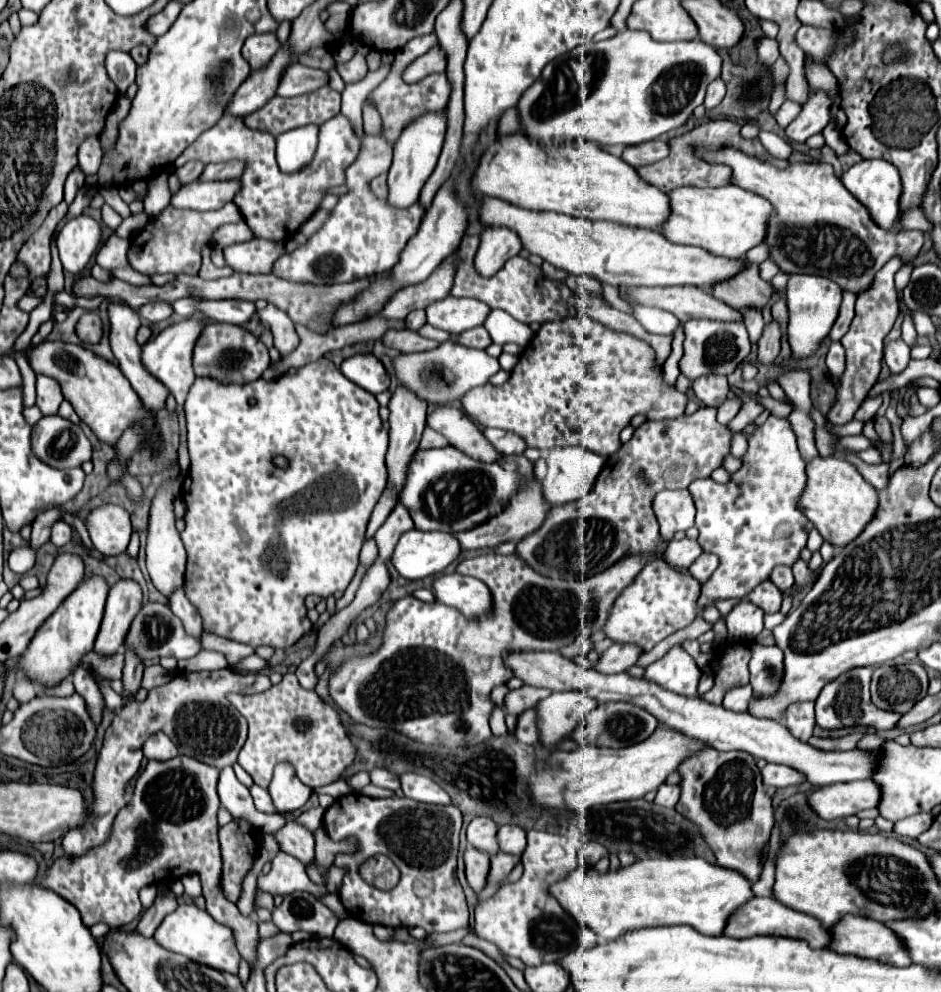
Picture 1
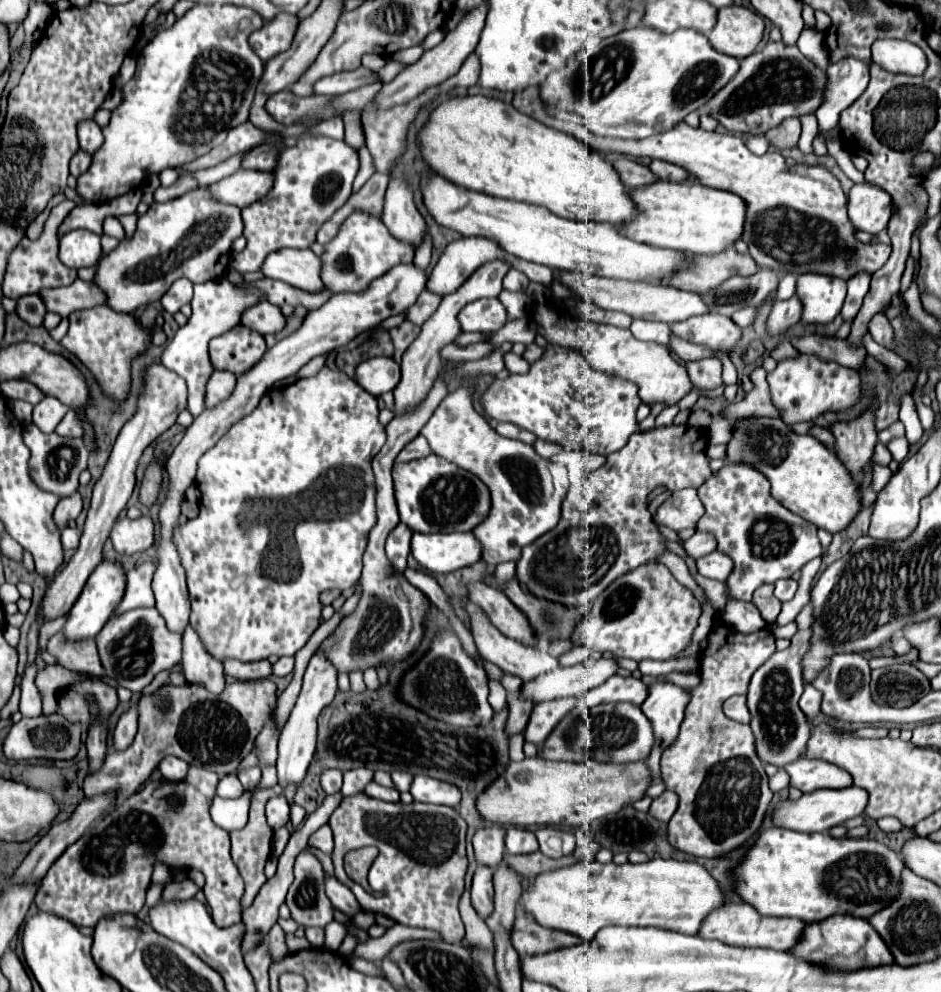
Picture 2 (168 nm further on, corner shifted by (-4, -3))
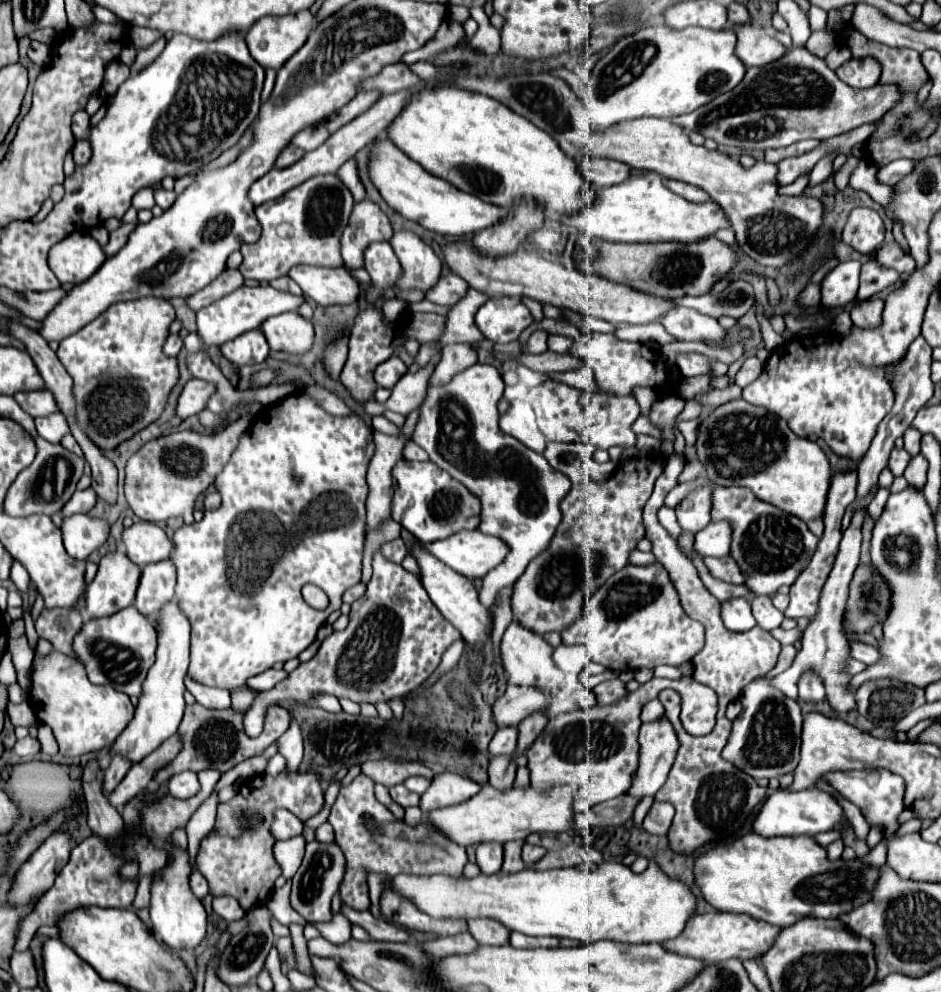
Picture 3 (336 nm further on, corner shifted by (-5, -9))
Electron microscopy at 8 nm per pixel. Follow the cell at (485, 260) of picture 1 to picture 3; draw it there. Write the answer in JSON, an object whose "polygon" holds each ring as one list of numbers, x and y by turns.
{"polygon":[[468,288,466,296,462,300,458,300,446,314,444,330,434,340,436,348,444,348,448,344,474,344,474,342,484,340,484,336,480,334,480,330,474,324,474,314,476,314,478,306,482,306,488,298,490,298,488,294,484,294,476,288]]}

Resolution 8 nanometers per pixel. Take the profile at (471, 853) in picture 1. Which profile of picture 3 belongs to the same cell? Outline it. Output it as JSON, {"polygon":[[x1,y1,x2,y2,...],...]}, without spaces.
{"polygon":[[470,918,468,920,468,928,470,928,470,934,480,944,486,944,486,946,508,944,510,930,504,928,504,924,500,924,498,920,492,920,492,918]]}

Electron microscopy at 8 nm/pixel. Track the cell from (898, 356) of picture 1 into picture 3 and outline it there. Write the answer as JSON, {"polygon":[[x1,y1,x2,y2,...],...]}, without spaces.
{"polygon":[[880,298,876,300,864,300,852,308,852,322,858,328,878,328,882,320,884,302]]}

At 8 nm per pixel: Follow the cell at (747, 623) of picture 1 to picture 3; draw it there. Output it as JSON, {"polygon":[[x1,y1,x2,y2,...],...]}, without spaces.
{"polygon":[[732,598,722,602,722,620,732,632,748,632,756,626,756,620,746,598]]}

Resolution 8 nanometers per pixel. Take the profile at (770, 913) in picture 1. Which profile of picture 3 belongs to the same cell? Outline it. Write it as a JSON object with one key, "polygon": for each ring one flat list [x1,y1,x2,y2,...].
{"polygon":[[708,912,708,914,696,914,690,918,688,926,676,940,666,940,664,948,678,952,682,956,692,956,708,962,724,962,730,958,738,960,760,960,768,948,772,948,772,942,776,940,780,926,764,924,762,920,754,920,748,914,726,914,726,912]]}

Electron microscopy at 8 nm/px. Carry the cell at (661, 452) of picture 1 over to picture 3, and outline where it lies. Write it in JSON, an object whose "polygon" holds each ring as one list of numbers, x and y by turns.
{"polygon":[[642,452,640,456,626,458,618,464,616,472,600,482,582,482,572,486,568,496,560,502,562,510,562,522,550,542,550,546,540,552,526,568,526,572,516,580,514,584,514,594,512,594,512,612,514,618,532,632,562,632,568,628,568,624,576,622,576,618,582,612,584,600,588,600,604,582,616,574,620,568,628,564,630,552,636,550,636,544,644,538,644,524,642,524,642,508,646,500,652,494,654,482,664,472,664,458,662,454,656,452]]}

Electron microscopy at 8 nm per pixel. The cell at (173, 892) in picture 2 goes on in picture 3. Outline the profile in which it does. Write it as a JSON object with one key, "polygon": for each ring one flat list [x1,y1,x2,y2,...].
{"polygon":[[194,870,194,872,190,874,190,890,192,890,194,896,198,896,200,900,210,892,208,880,204,880,204,876,202,876,198,870]]}

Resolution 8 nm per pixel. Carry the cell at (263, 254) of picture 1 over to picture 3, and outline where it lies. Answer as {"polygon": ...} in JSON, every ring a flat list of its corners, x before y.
{"polygon":[[298,264,290,268,288,276,302,288,304,296,312,298,318,306,350,304,360,294,358,282,344,268]]}

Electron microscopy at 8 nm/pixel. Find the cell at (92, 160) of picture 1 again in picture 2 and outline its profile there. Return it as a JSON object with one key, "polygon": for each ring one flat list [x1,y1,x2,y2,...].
{"polygon":[[81,120,77,124,77,136,79,136,79,146,89,154,93,154,103,142,101,128,95,124,95,120]]}

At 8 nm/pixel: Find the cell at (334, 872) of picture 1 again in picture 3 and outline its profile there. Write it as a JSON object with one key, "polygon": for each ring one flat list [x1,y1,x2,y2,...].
{"polygon":[[346,904,340,908,340,914,344,914,352,924,362,926,372,940,382,940,382,942,406,942,410,934,404,934,404,928,398,928,386,920,376,920,368,910,360,912,354,908,348,908]]}

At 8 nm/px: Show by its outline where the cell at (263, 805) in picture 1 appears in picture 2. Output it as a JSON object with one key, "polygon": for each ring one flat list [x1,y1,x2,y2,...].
{"polygon":[[283,794,267,802,267,822,273,830,283,828,289,822,289,804]]}

